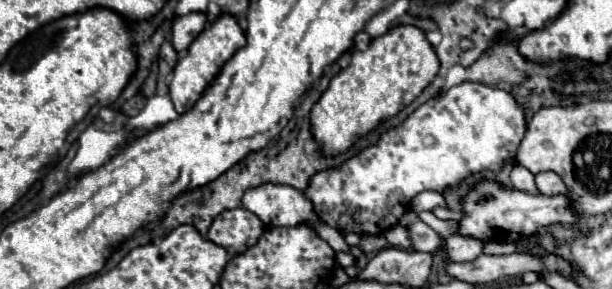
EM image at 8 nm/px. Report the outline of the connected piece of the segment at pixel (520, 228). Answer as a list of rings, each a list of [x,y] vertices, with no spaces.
[[[482,179],[462,199],[464,217],[458,221],[458,233],[480,241],[508,241],[516,243],[520,237],[528,237],[548,227],[550,223],[574,223],[578,217],[570,205],[570,197],[564,195],[534,195],[506,187],[498,181]]]

